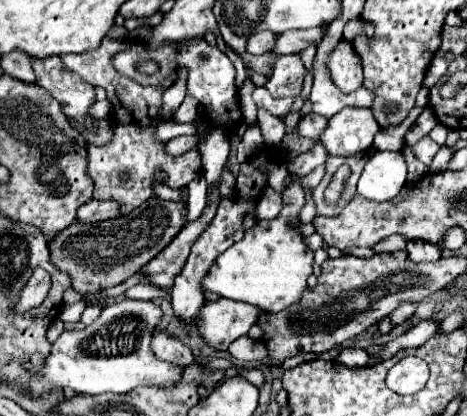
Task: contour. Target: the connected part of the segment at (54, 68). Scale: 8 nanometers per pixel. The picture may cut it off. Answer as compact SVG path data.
M58 56L34 58L32 68L36 74L36 84L46 88L60 102L66 118L82 130L94 134L96 118L90 116L90 108L96 102L94 86L82 82L74 72L66 72Z

